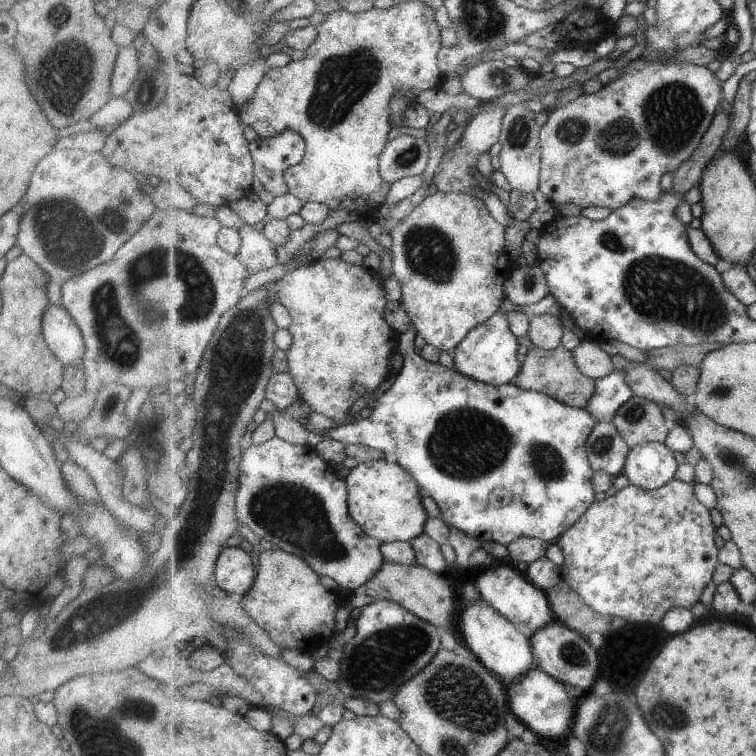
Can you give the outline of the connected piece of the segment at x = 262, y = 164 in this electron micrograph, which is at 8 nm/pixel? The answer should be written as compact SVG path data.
M285 131L273 137L257 137L250 142L256 178L273 197L289 194L285 171L299 164L306 154L306 140L297 131Z

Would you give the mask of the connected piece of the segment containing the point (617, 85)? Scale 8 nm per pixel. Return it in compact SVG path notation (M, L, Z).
M643 54L630 63L631 66L615 82L595 86L576 100L556 107L548 113L548 121L541 129L543 168L540 176L539 190L552 204L559 204L561 206L561 204L571 204L573 202L573 204L578 204L580 207L602 206L614 211L627 206L635 198L659 200L659 196L663 194L661 176L664 174L673 174L681 164L691 158L693 152L697 150L701 138L703 138L709 126L712 125L715 115L718 112L719 102L723 98L723 82L719 80L715 73L708 70L706 66L691 64L689 62L679 62L679 58L675 58L675 60L671 58L667 62L665 62L665 58L661 58L661 62L653 62L653 60L645 62L643 60Z

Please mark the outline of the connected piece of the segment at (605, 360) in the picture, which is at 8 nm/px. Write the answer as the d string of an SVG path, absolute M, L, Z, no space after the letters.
M597 340L580 341L573 351L579 368L589 378L599 380L615 372L613 358L599 346Z

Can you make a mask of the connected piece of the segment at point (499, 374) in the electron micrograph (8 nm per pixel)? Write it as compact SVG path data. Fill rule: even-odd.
M499 309L489 320L471 330L465 340L454 348L455 368L459 372L493 386L513 382L521 372L522 362L519 362L519 356L517 356L519 338L511 330L509 322L509 314L512 311Z

